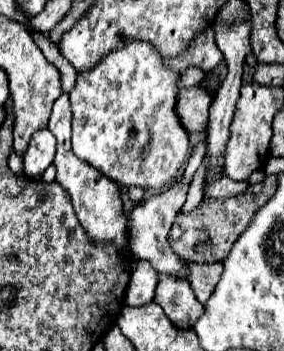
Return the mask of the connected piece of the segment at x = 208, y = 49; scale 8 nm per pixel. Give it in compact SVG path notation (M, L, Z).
M208 29L204 33L198 35L198 41L194 41L194 45L190 45L190 53L186 53L186 57L174 57L174 59L168 59L166 65L170 67L178 67L180 73L186 71L186 67L190 65L198 65L200 69L204 71L214 71L220 63L224 61L224 55L222 51L218 49L216 41L214 41L214 31Z

